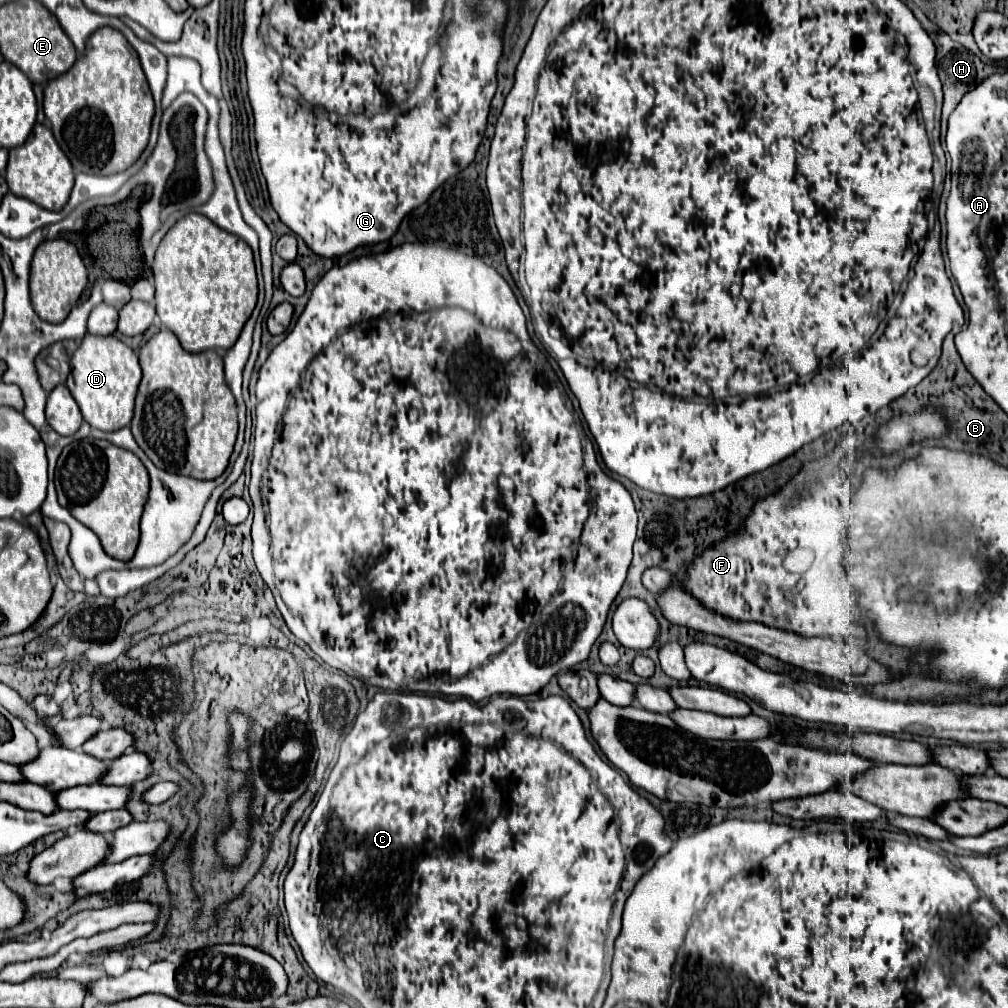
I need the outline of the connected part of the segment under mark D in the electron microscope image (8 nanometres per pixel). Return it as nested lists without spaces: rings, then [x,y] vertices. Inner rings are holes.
[[[86,335],[70,359],[72,373],[66,381],[72,397],[80,405],[84,421],[100,431],[118,431],[130,425],[134,415],[134,399],[142,379],[138,355],[120,339],[108,335]]]

